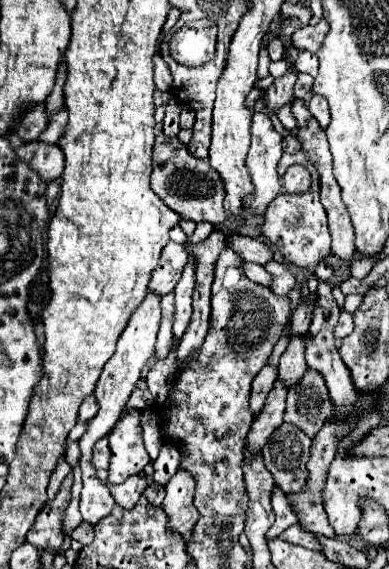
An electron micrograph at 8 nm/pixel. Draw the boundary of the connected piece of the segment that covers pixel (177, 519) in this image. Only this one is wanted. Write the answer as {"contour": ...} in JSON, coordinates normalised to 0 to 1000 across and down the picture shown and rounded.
{"contour":[[[458,826],[432,854],[422,875],[422,900],[432,907],[432,931],[473,946],[473,956],[494,949],[499,924],[509,917],[509,896],[494,886],[499,875],[499,840],[483,830]]]}

